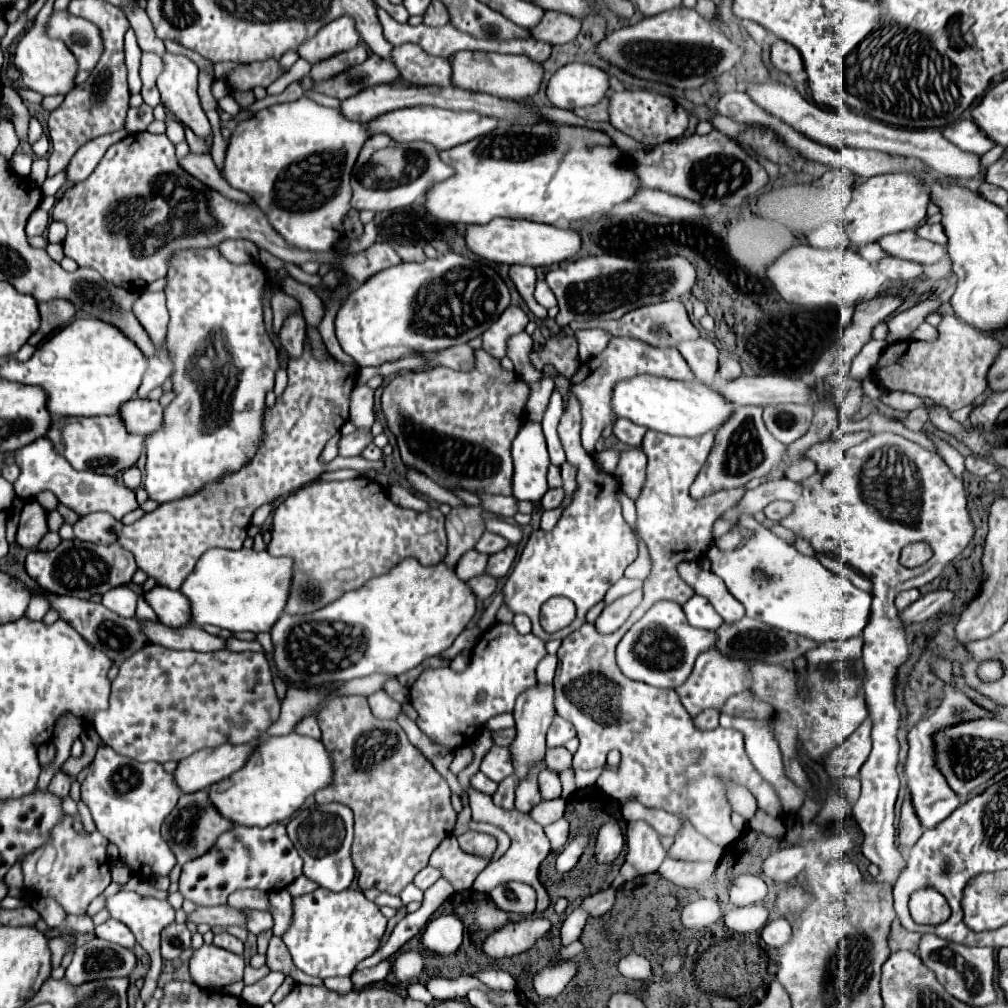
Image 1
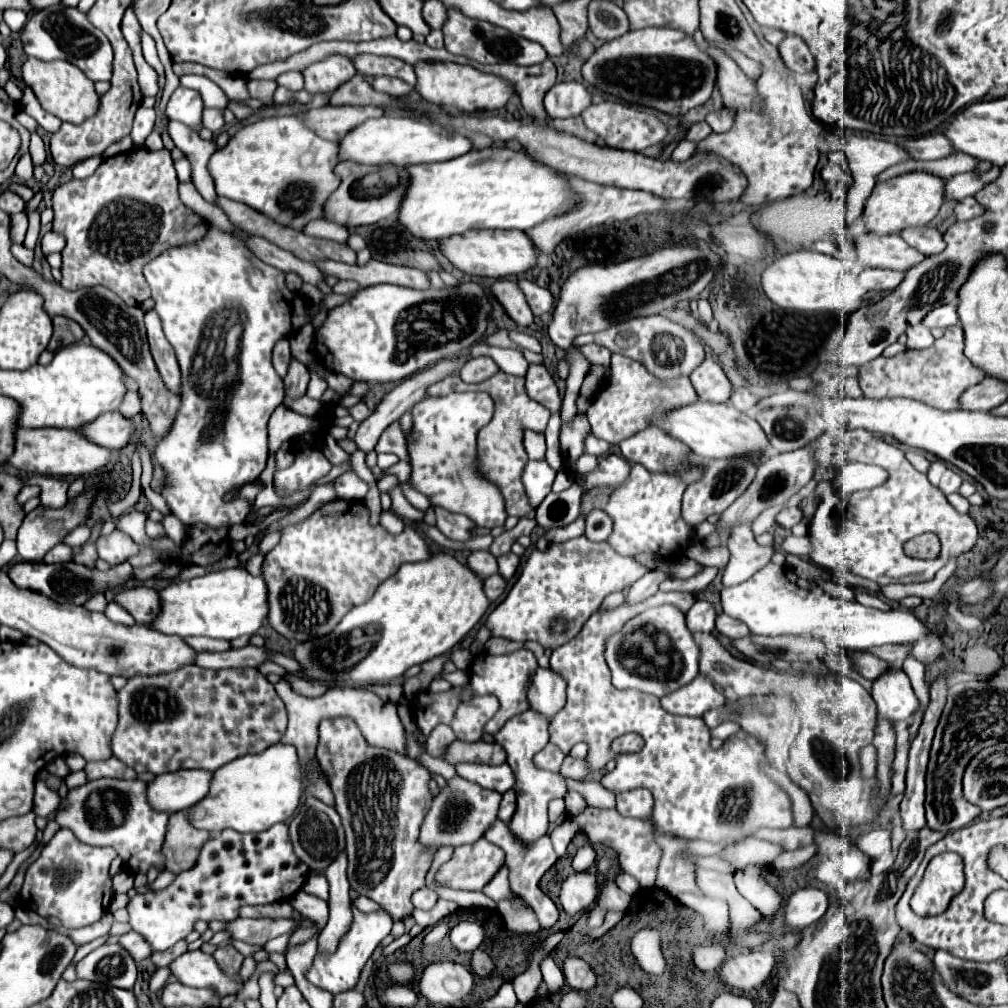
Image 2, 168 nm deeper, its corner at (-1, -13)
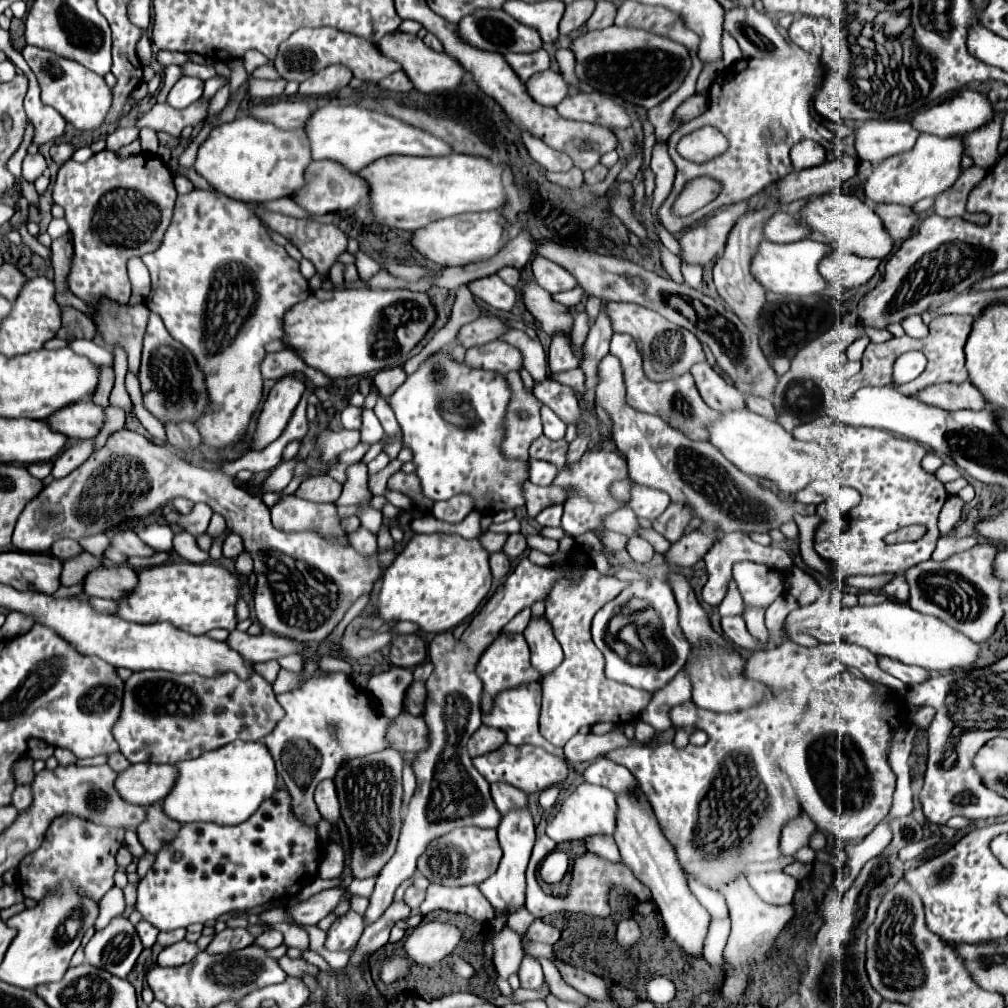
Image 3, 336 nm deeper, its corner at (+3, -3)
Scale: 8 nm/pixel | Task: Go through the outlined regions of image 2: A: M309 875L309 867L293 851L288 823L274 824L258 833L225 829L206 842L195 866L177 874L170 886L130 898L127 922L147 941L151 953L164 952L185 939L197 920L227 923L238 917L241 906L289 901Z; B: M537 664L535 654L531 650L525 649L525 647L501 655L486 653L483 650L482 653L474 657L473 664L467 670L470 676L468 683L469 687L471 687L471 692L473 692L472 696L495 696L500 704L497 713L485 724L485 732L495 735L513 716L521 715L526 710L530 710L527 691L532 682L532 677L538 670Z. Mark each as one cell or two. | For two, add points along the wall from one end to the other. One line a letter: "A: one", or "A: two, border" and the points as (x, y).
A: one
B: one

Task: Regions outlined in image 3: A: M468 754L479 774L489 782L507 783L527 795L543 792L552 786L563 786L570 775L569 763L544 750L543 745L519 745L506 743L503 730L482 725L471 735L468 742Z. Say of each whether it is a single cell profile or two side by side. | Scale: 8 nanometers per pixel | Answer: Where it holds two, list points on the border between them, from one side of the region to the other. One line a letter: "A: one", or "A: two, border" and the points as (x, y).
A: two, border (505, 743), (488, 752), (472, 759)

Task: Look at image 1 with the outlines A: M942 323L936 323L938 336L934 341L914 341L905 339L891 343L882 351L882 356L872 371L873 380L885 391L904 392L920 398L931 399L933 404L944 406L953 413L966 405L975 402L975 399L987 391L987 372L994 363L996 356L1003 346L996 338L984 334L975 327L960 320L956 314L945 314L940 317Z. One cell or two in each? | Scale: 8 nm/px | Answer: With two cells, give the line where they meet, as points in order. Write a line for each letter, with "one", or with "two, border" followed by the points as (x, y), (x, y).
A: one

